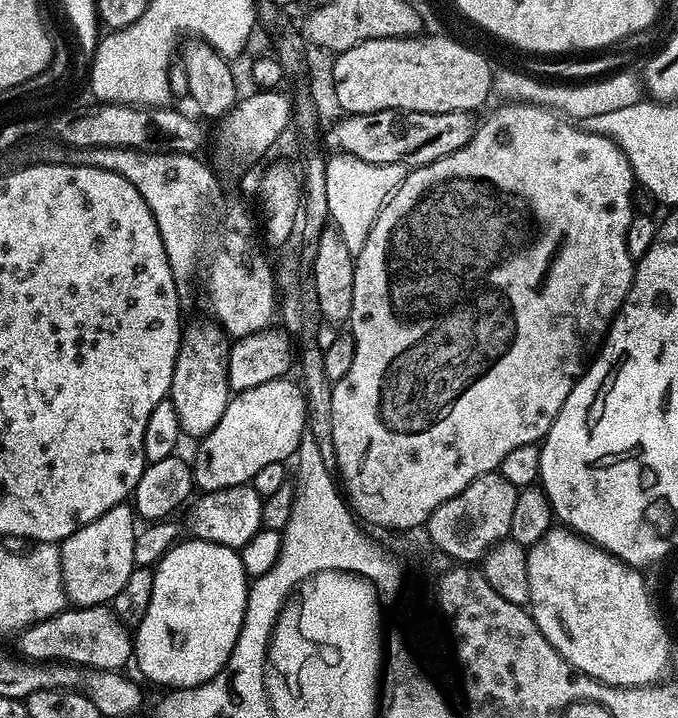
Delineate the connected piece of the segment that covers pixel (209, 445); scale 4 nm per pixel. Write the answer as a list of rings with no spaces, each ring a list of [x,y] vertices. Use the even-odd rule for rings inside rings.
[[[281,378],[262,382],[262,386],[254,386],[245,392],[237,392],[228,401],[218,422],[209,430],[196,448],[196,465],[190,468],[191,483],[201,493],[233,488],[239,484],[252,482],[264,466],[272,462],[287,461],[287,456],[295,457],[302,441],[305,439],[304,423],[308,420],[308,410],[304,406],[304,396],[300,393],[301,385],[295,384],[292,378]]]

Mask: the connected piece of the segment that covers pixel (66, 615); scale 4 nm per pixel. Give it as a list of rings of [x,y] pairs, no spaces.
[[[73,607],[46,620],[37,620],[19,633],[20,648],[32,662],[63,662],[81,668],[106,668],[120,670],[134,656],[134,640],[123,623],[104,612],[103,607]]]

